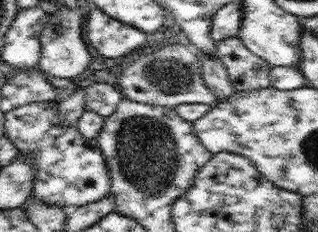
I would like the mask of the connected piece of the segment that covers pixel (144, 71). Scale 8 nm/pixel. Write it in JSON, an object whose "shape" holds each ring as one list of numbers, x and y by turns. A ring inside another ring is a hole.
{"shape":[[179,43,163,46,152,54,147,50,139,59,123,69,117,87,125,92,127,98,139,103,162,105,169,108,174,108,182,103,204,103,211,106,216,102,216,98,213,97,212,91,207,88,201,73,199,73,200,62,201,59,193,51]]}

